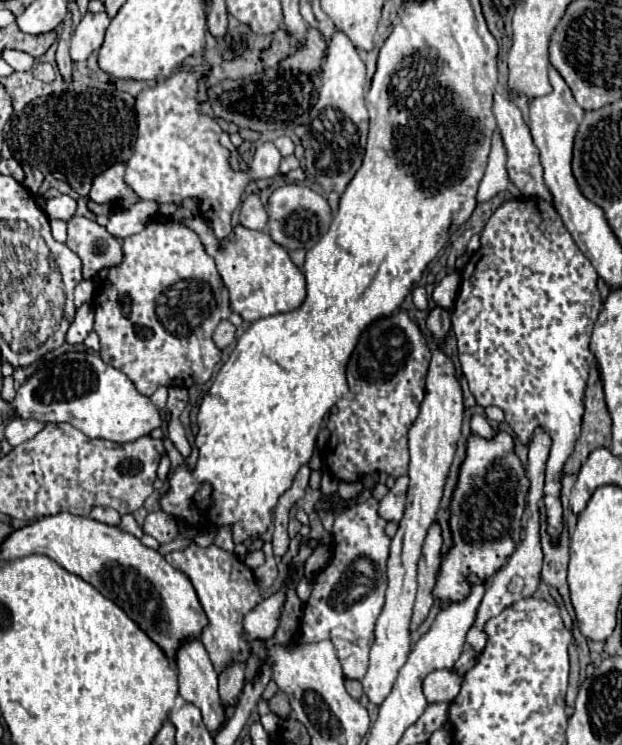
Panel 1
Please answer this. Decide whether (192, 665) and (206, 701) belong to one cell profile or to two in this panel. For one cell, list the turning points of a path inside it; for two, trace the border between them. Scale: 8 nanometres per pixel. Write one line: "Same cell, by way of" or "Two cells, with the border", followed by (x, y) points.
Same cell, by way of (199, 683)

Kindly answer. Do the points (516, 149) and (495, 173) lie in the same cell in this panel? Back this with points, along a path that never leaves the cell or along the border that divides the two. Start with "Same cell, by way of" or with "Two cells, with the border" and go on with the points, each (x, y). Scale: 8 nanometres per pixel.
Two cells, with the border (497, 129), (501, 132), (503, 143), (507, 150), (507, 173), (515, 187), (520, 189), (524, 196)

